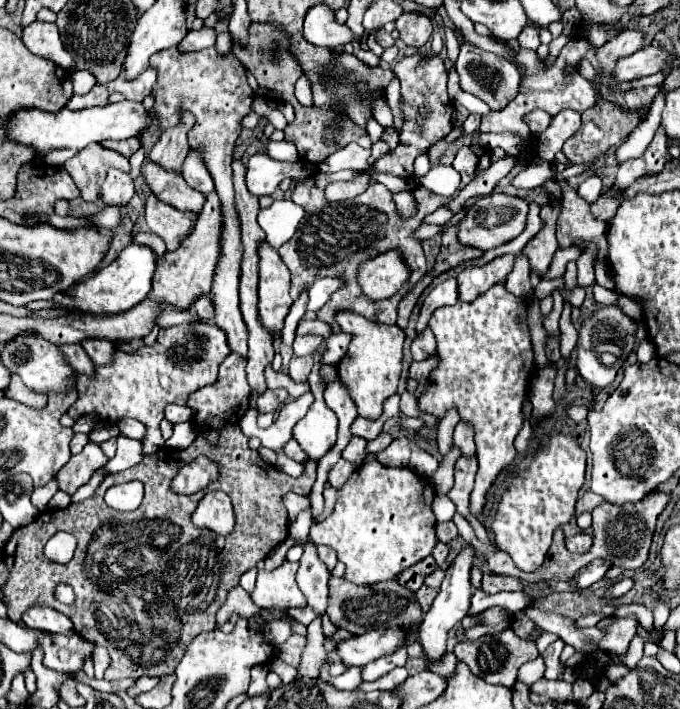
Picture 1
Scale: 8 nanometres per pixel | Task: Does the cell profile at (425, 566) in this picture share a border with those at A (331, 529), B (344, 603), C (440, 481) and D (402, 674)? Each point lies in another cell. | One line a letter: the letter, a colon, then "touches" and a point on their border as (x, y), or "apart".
A: touches (413, 564)
B: touches (405, 585)
C: apart
D: apart

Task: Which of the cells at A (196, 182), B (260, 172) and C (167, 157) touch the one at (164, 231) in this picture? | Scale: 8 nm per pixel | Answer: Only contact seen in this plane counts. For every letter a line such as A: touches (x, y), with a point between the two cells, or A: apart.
A: apart
B: apart
C: apart

